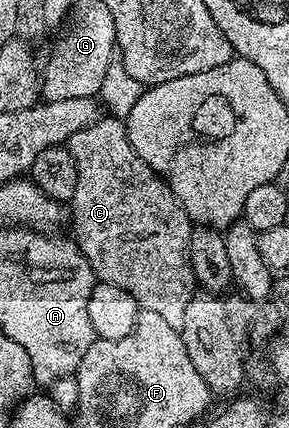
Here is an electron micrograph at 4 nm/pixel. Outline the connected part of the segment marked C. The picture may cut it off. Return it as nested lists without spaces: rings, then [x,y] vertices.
[[[101,118],[96,124],[85,126],[85,130],[77,130],[77,134],[73,134],[67,139],[65,146],[73,154],[73,162],[77,162],[77,190],[69,201],[69,224],[75,227],[74,243],[78,244],[79,253],[84,256],[89,262],[91,269],[95,271],[96,281],[103,281],[120,287],[121,290],[127,291],[136,300],[138,307],[142,311],[161,314],[161,318],[165,318],[165,322],[169,322],[169,326],[182,329],[185,322],[185,310],[188,308],[192,298],[197,295],[197,285],[195,283],[195,275],[191,269],[191,263],[189,262],[189,246],[187,245],[188,240],[191,239],[193,221],[185,214],[181,202],[177,202],[171,187],[140,158],[137,150],[133,150],[133,146],[127,137],[127,125],[122,119]]]

